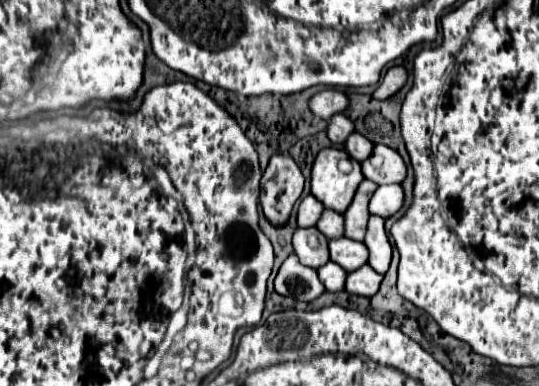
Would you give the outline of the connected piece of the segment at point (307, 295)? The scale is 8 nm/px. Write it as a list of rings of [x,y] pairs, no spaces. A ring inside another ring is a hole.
[[[289,255],[275,277],[275,291],[297,301],[313,301],[325,291],[325,287],[315,269],[301,265],[297,255]]]

